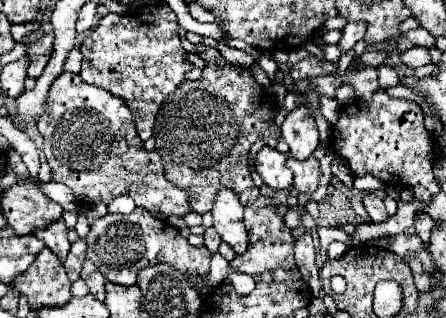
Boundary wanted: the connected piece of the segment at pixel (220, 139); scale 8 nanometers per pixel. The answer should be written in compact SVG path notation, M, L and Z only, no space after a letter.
M196 44L198 56L206 60L202 76L194 82L184 80L162 102L154 124L154 140L164 162L164 176L188 192L190 210L198 214L212 210L214 196L222 186L234 190L244 206L254 204L260 190L246 170L246 156L258 138L270 148L276 148L280 138L280 126L272 122L274 108L266 98L266 90L252 78L252 72L248 68L218 66L208 55L221 55L220 52L208 48L212 47Z

